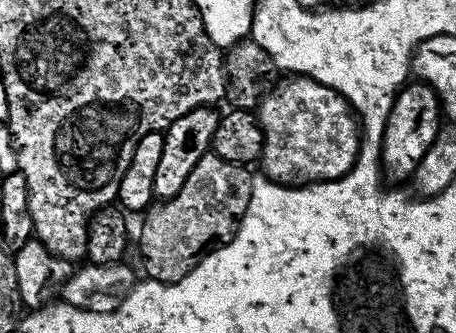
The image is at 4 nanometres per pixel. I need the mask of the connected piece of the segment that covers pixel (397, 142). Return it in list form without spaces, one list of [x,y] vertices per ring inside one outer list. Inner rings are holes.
[[[421,81],[412,83],[403,86],[395,95],[390,115],[386,119],[386,132],[382,135],[381,166],[387,176],[395,175],[398,179],[404,178],[405,175],[406,178],[413,176],[416,165],[420,165],[420,157],[424,157],[424,153],[428,153],[428,149],[434,144],[440,126],[438,95]]]

